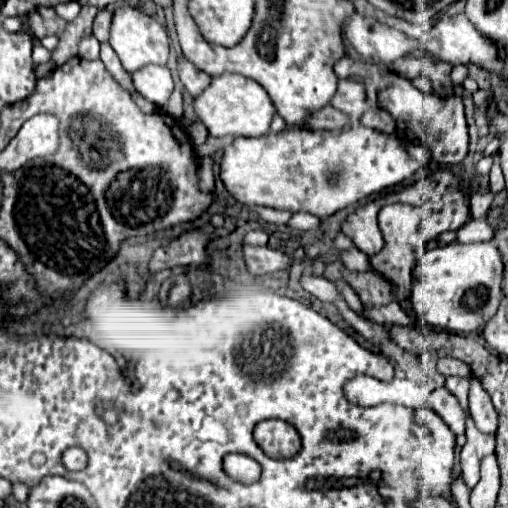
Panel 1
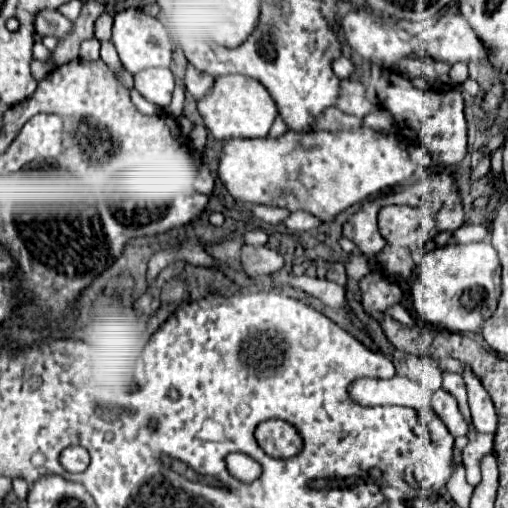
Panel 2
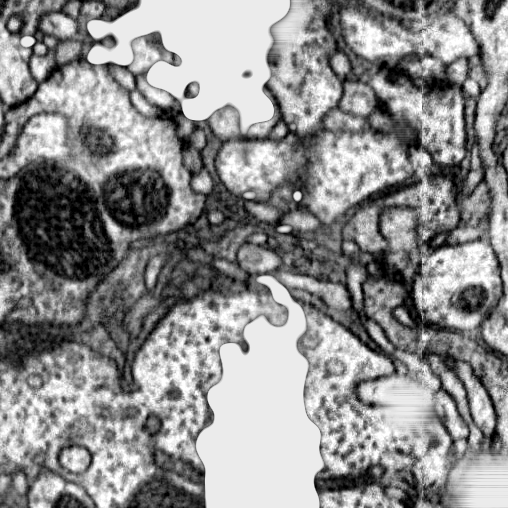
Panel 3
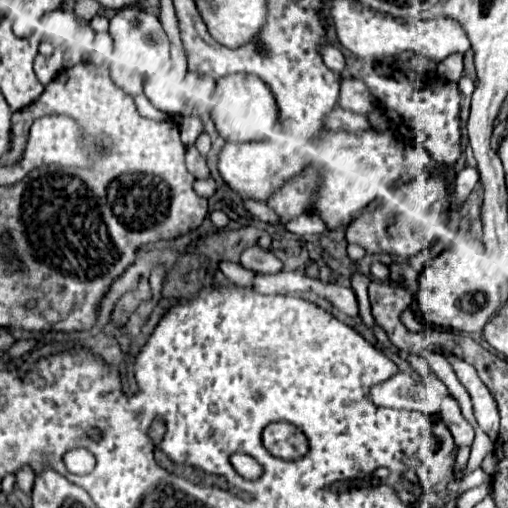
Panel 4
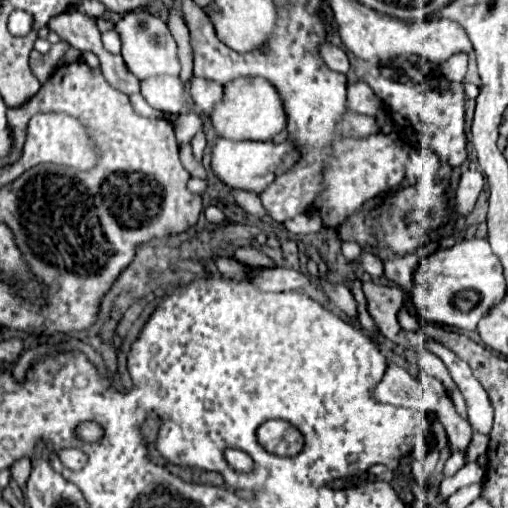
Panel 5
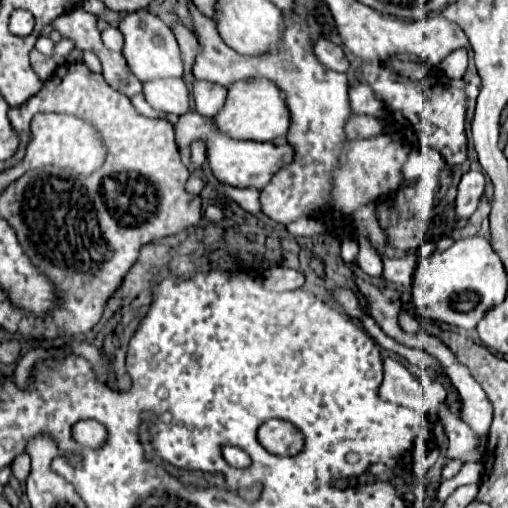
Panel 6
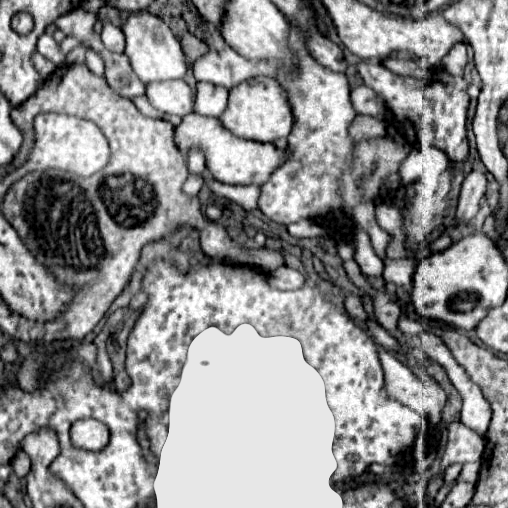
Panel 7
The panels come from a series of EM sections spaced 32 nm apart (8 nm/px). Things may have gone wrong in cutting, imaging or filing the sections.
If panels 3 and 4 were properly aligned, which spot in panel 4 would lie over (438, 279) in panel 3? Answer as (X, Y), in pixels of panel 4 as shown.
(443, 282)

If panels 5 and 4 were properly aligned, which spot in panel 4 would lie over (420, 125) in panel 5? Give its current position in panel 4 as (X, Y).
(415, 122)

